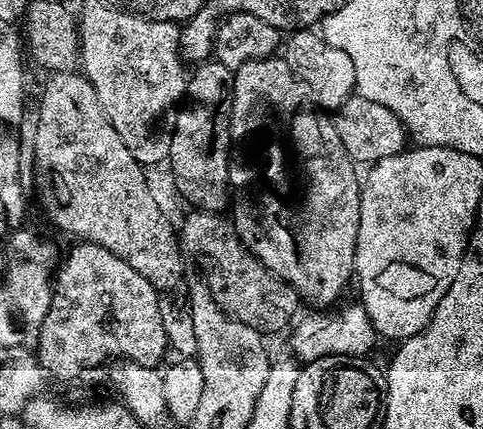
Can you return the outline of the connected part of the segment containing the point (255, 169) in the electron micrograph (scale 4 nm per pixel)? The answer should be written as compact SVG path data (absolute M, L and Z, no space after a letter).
M284 57L251 60L233 76L229 140L229 184L236 198L231 206L231 218L241 242L276 278L284 280L304 301L306 298L313 305L310 307L332 307L332 302L344 292L348 282L350 285L355 274L361 207L358 167L347 156L347 148L343 148L343 140L335 132L332 117L318 109Z

